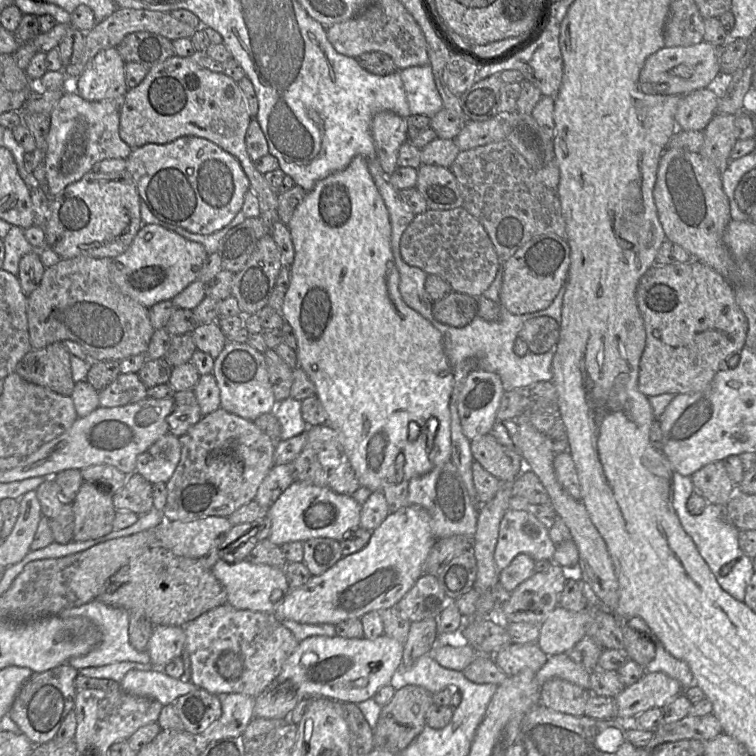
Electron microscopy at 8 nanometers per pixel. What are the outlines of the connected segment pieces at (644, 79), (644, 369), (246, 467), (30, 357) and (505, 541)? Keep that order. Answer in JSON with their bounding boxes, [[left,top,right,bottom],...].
[[638,41,721,95],[636,261,748,397],[161,408,275,521],[16,342,75,396],[494,509,556,572]]

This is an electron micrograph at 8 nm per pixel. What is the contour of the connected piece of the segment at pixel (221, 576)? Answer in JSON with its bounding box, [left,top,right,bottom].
[211,559,290,613]

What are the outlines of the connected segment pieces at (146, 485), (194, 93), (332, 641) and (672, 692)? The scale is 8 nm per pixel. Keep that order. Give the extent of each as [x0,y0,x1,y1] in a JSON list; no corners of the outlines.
[[113,474,153,516],[119,54,280,234],[274,634,403,704],[615,672,684,723]]

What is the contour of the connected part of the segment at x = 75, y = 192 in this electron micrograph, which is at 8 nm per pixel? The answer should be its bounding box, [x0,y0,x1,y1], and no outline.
[44,170,143,259]

